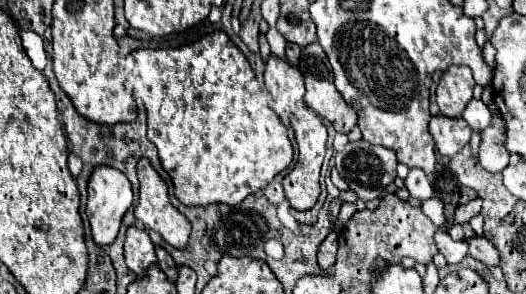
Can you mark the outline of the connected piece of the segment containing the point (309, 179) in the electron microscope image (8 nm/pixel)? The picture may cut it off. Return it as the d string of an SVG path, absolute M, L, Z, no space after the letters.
M270 56L270 60L266 62L266 70L264 70L264 84L266 84L268 92L272 94L274 102L290 118L290 126L296 134L296 142L298 142L298 150L300 150L294 170L284 178L284 194L286 194L288 202L292 204L292 208L310 210L316 204L318 194L320 194L318 176L320 176L320 166L322 166L324 152L326 152L326 136L328 136L326 126L322 122L322 118L304 104L304 78L300 76L298 68L294 68L286 60Z

